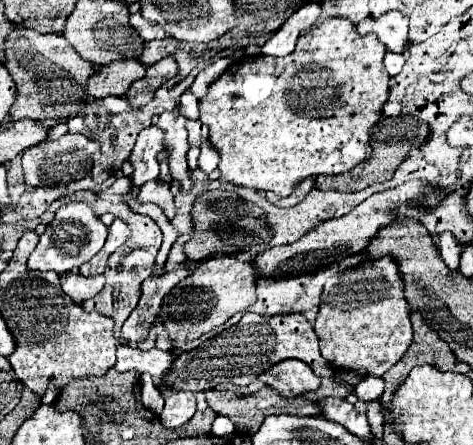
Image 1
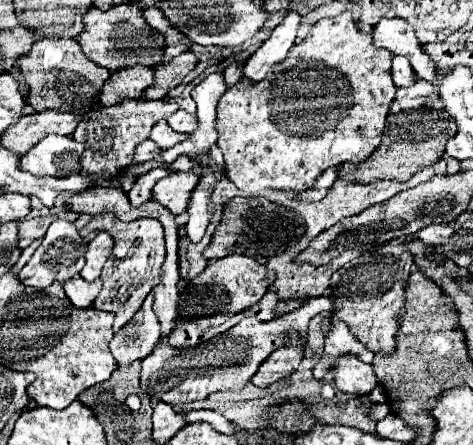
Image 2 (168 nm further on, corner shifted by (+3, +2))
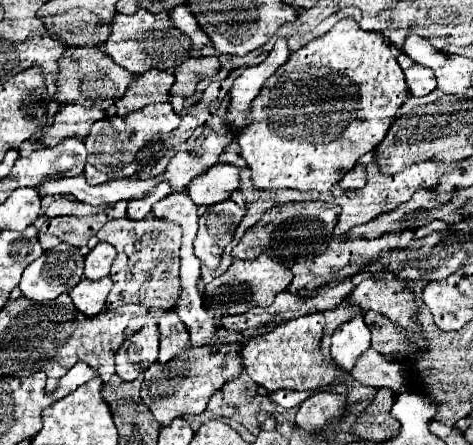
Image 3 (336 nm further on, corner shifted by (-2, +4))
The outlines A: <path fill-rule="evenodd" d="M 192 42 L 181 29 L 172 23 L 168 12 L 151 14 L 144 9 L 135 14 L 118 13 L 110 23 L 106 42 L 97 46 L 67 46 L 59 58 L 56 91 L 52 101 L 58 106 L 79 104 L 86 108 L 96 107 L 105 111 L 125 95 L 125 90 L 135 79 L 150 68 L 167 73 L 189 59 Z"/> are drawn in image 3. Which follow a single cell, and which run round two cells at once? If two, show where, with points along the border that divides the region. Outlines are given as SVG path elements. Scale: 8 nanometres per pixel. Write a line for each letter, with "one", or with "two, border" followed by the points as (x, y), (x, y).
A: two, border (100, 47), (116, 63), (134, 75)

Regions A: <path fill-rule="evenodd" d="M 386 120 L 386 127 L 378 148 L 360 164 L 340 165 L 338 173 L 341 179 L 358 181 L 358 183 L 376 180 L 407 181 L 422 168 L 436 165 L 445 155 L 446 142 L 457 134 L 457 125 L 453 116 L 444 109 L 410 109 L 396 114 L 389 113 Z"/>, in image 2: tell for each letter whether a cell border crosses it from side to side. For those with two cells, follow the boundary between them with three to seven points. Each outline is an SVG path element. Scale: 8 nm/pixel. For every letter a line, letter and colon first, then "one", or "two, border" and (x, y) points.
A: one

